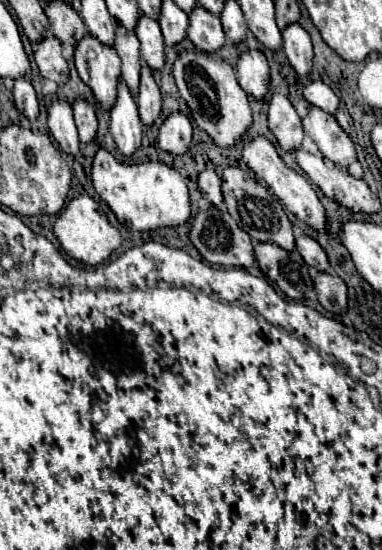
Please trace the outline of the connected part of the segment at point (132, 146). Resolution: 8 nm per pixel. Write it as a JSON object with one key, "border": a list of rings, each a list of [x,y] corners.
{"border":[[[118,80],[118,98],[116,104],[110,108],[110,132],[124,156],[132,156],[134,150],[140,146],[142,120],[136,100],[124,80]]]}

